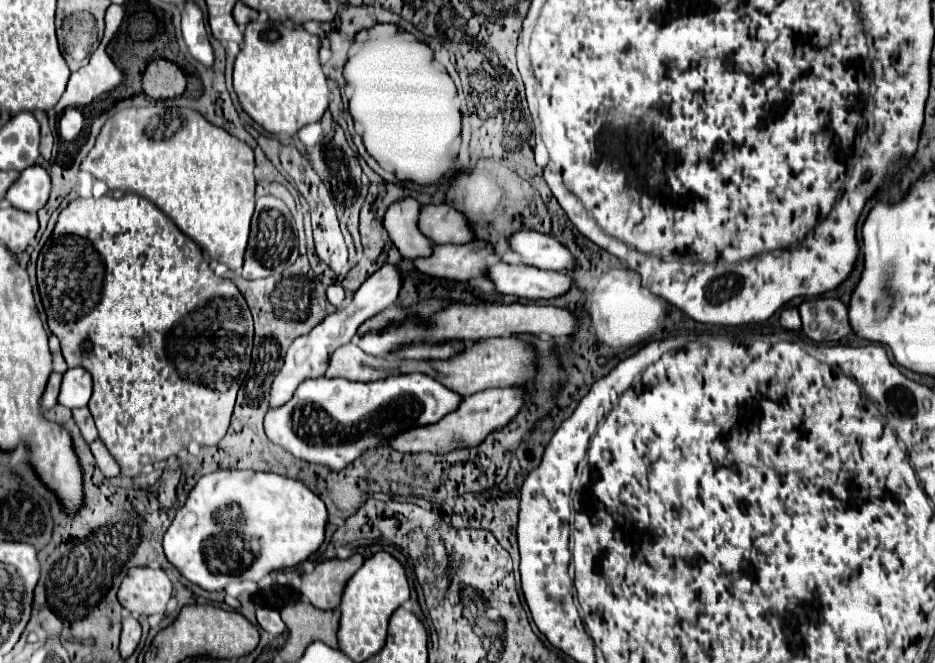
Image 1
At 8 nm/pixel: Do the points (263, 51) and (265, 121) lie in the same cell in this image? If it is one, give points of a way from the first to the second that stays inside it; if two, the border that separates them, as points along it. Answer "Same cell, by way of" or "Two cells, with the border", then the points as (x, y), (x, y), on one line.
Same cell, by way of (269, 112)

